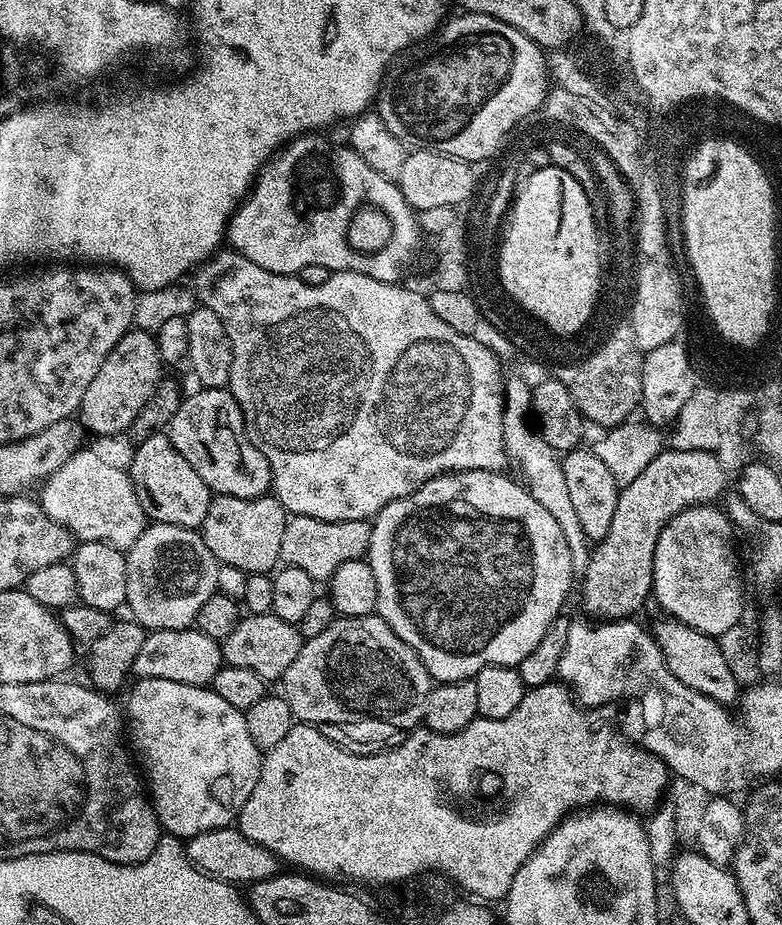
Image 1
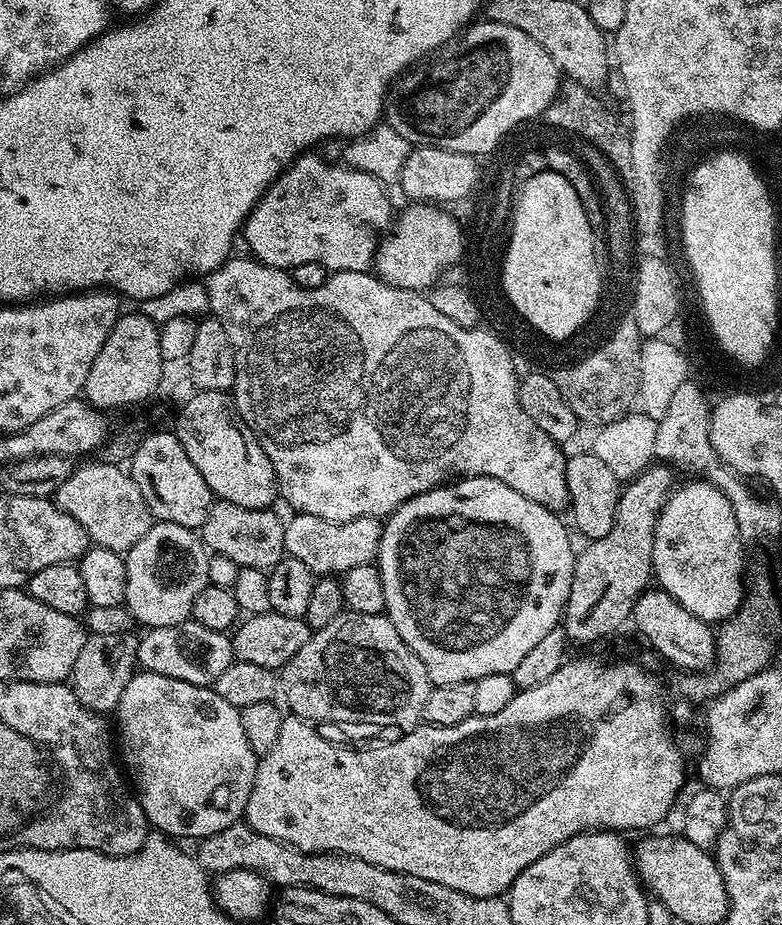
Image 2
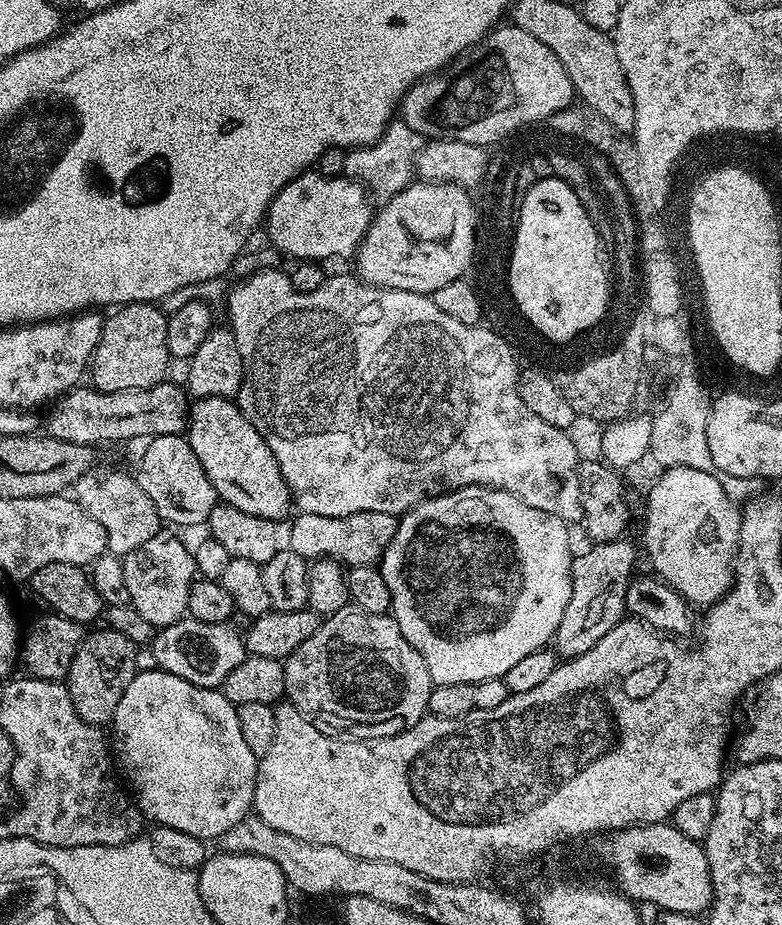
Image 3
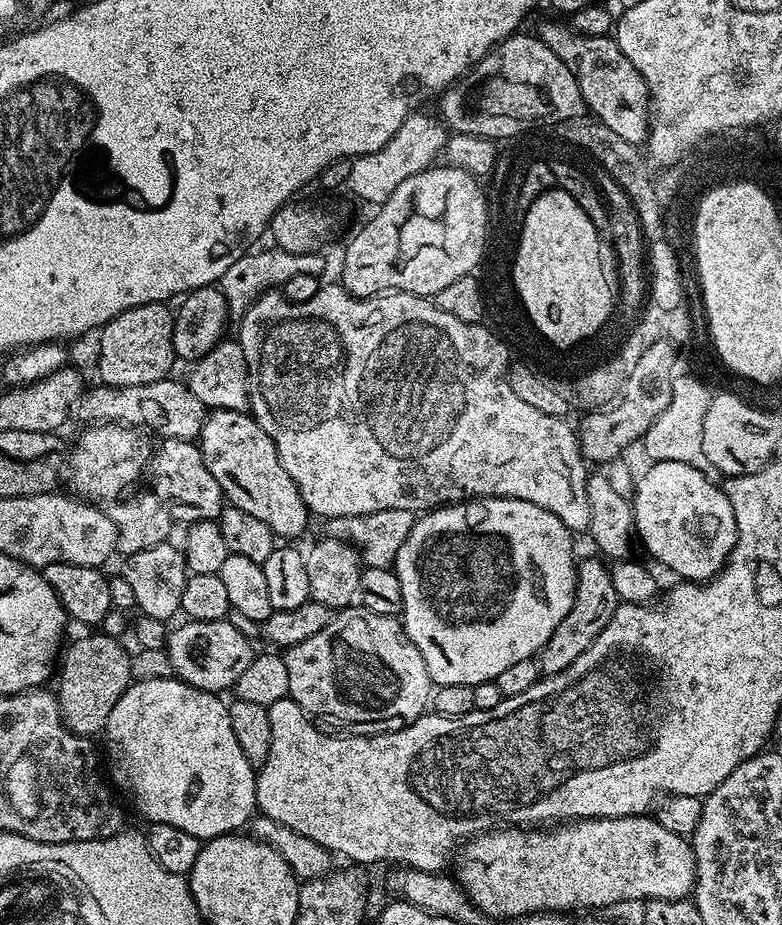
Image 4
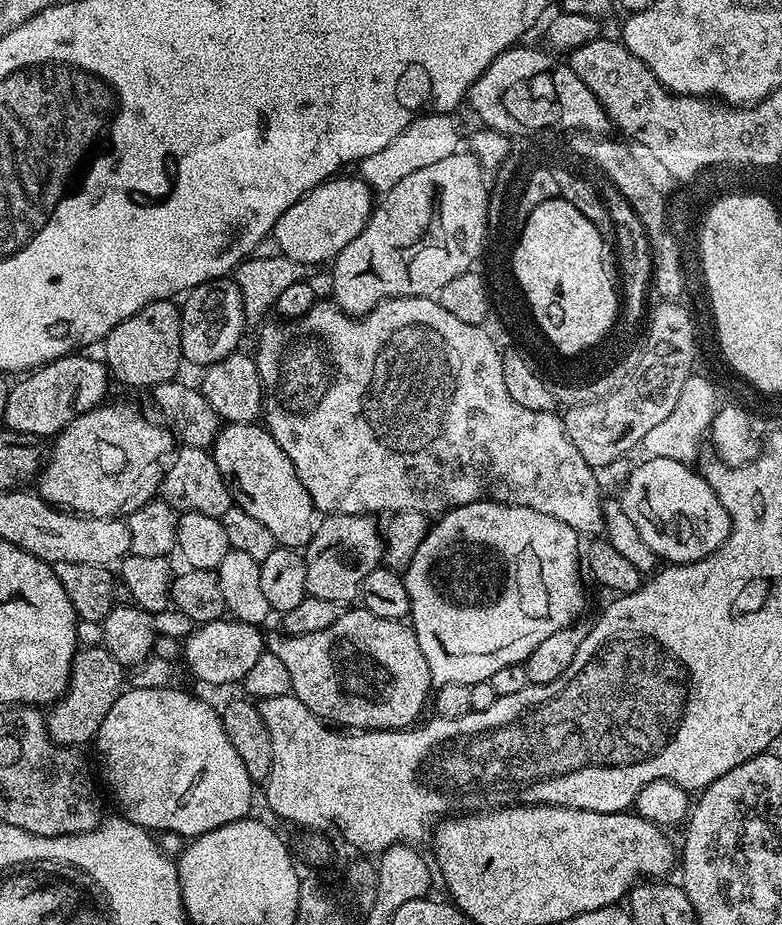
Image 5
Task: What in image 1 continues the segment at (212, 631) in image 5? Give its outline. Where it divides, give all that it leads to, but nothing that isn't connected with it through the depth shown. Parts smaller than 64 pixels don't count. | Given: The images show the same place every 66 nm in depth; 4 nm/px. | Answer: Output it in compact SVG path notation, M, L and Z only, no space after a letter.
M196 627L182 630L162 630L157 628L148 632L138 658L134 658L131 675L136 678L166 678L170 682L183 684L211 685L214 674L224 664L224 650L221 641L202 634Z

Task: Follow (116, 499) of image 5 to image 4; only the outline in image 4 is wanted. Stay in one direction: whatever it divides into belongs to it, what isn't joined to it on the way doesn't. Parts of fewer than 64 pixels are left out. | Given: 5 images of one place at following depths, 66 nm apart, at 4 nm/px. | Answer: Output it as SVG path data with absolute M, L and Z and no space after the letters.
M98 424L85 427L83 431L84 433L77 438L76 445L73 443L70 448L70 467L66 472L66 484L68 480L69 486L73 488L71 491L85 502L104 502L100 500L112 502L123 497L124 488L138 483L140 475L143 472L145 475L149 467L150 447L148 448L147 442L143 440L145 437L137 429L126 428L122 424Z

